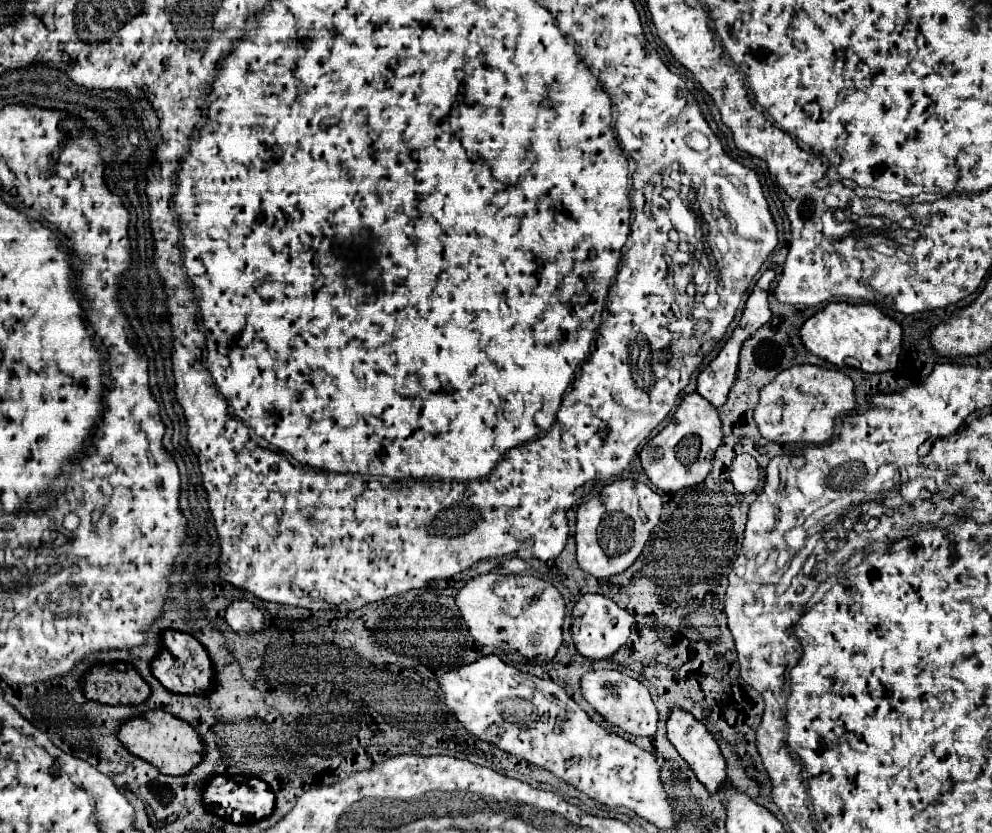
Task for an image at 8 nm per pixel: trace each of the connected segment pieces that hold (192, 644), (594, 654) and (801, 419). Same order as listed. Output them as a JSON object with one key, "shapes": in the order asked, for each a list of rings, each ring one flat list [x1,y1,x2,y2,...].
{"shapes":[[[176,630,164,632,164,650,152,662,152,674,162,682,164,688,176,694,204,696,204,694,212,694,212,690,216,688,216,670,204,646,194,636]],[[582,594,572,610,572,640,576,650,590,660,606,660,622,648,632,632,632,614,622,610,614,600,600,594]],[[804,364,782,370,772,384,762,388,760,404,754,410,754,420,758,424,760,434,766,440,774,440,778,444,790,442,822,444,832,438,836,416,852,412,854,408,856,408,854,382,848,376,834,368,828,370]]]}

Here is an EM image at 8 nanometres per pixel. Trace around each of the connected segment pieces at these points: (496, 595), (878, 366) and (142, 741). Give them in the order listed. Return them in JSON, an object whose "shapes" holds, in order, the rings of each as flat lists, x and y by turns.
{"shapes":[[[494,574,474,576,458,592,456,604,468,624,470,634,486,646,502,650,514,662,550,662,562,646,562,624,566,604,558,588,530,574]],[[828,304,824,310,810,316,800,328,800,340,814,356,844,368,854,366,862,372,886,372,898,364,902,348,902,328,896,320,884,316,872,304]],[[152,710,152,712,146,712,144,716,128,720,120,728,118,738,134,756,150,762,162,774,168,774,168,776,186,776,204,758,204,742,198,730,164,710]]]}

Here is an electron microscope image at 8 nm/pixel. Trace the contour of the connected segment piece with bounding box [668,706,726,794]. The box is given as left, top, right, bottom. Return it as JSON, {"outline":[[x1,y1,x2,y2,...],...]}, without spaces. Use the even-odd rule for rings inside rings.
{"outline":[[674,706,672,714,668,718,668,740,674,744,674,748,678,750,678,754,690,764,690,768,696,772,696,778,708,788,708,792,716,794,716,790,726,780,726,772,724,772,726,764,724,764,724,758,720,754,720,748,718,748,716,740,706,730,706,726,702,722,698,722,690,712]]}

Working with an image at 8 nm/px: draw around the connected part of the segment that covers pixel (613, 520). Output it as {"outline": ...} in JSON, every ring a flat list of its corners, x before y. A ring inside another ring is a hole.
{"outline":[[616,480,608,484,598,496,578,506,576,514,576,560,578,566,596,576,606,578,620,574,634,564,644,544,650,538,652,528,660,520,662,498,644,482]]}

